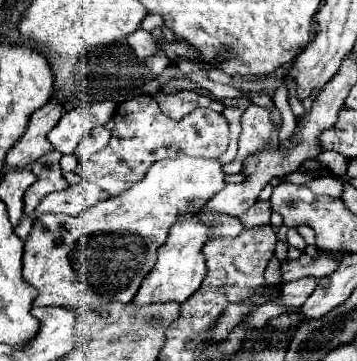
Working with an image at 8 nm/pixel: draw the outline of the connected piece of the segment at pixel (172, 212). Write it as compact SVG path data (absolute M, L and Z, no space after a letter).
M177 157L153 163L141 181L135 181L131 189L117 197L109 197L99 201L97 205L85 209L77 217L69 215L41 215L25 241L23 253L23 279L37 289L37 297L33 305L49 307L59 305L75 311L95 309L105 317L109 313L111 303L131 303L141 281L153 269L157 261L157 251L165 243L169 229L177 223L183 213L199 213L205 201L213 197L213 193L225 187L225 171L223 163L217 159L205 157Z

